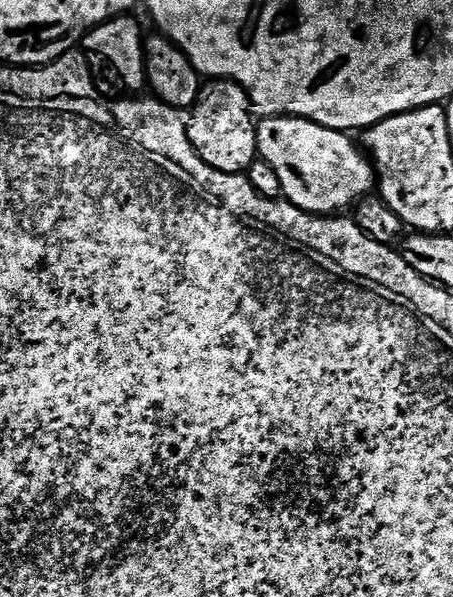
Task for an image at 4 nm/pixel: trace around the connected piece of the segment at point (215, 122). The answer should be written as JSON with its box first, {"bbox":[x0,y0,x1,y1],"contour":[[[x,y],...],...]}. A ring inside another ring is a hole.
{"bbox":[185,79,258,174],"contour":[[[214,79],[194,101],[194,114],[185,122],[192,147],[216,171],[245,174],[258,157],[258,131],[248,98],[233,81]]]}

